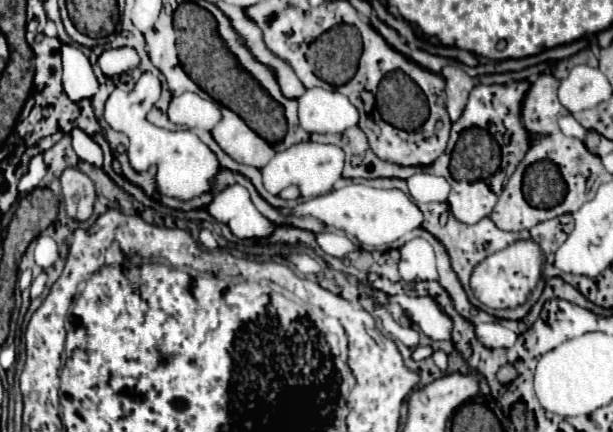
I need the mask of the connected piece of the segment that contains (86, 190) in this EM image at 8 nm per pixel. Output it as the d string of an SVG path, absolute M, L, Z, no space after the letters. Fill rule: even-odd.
M67 168L61 174L61 194L65 200L67 216L73 220L85 222L93 214L95 202L95 186L91 178L79 168Z

